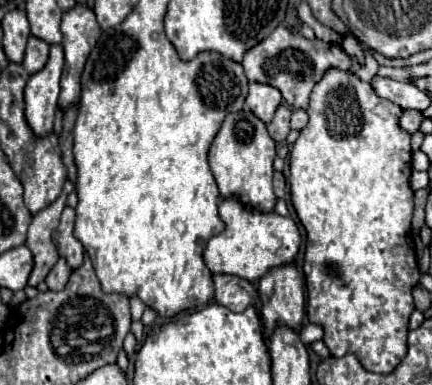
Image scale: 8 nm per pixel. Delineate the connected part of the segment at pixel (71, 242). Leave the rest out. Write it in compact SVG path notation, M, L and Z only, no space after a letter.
M65 207L61 223L55 233L55 245L59 249L59 255L67 259L69 267L77 269L83 263L83 245L73 233L73 223L75 223L75 209Z

